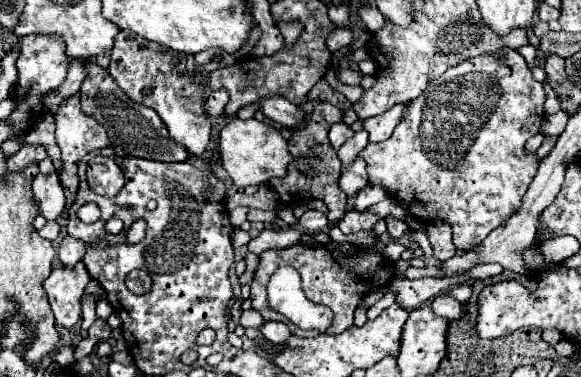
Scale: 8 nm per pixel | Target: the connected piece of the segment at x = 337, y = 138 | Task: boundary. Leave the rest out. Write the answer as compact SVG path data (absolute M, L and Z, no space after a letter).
M338 122L338 124L334 124L332 128L330 128L330 144L338 150L346 140L350 140L354 136L354 130L348 126L348 124L344 124L344 122Z

